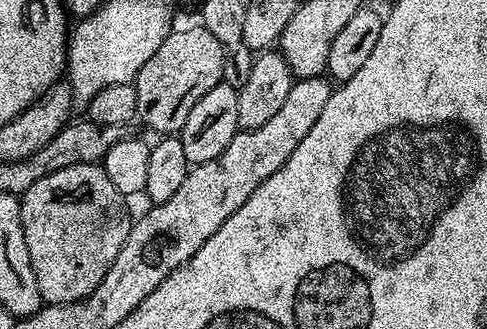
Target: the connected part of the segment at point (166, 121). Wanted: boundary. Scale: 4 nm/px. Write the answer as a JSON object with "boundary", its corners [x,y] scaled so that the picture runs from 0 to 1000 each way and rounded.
{"boundary":[[[400,70],[392,88],[351,85],[349,100],[329,131],[312,179],[287,204],[273,240],[279,264],[281,365],[294,368],[316,410],[366,410],[378,386],[378,362],[386,362],[386,337],[402,325],[405,307],[427,289],[435,264],[456,243],[460,191],[468,164],[458,149],[452,119],[435,106],[421,76]]]}

